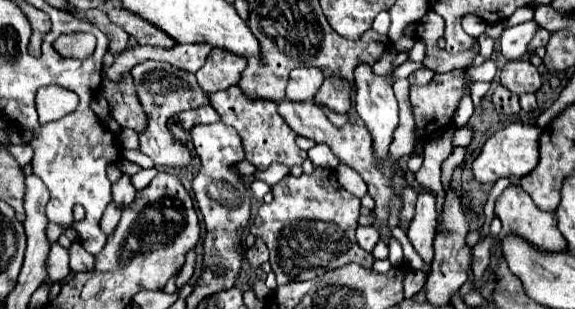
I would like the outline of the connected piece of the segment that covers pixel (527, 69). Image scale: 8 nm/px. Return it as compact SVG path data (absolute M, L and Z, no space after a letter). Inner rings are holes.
M509 61L501 71L501 85L517 95L537 93L541 89L541 75L529 61Z

